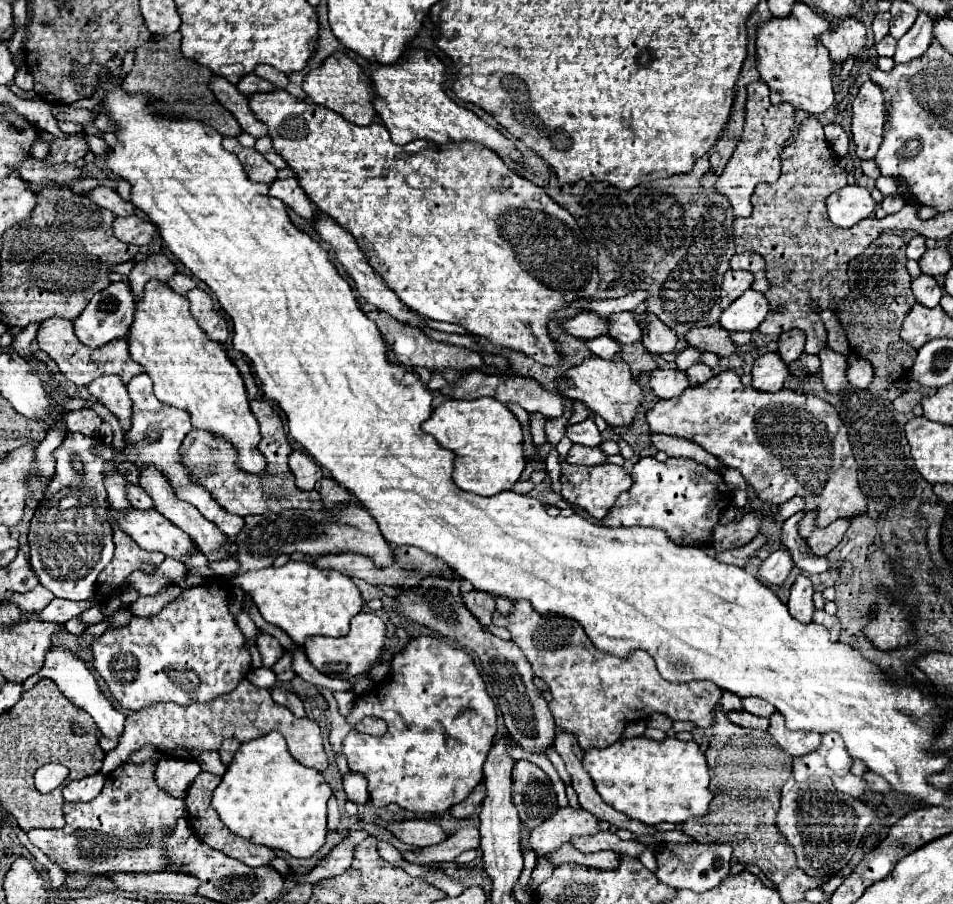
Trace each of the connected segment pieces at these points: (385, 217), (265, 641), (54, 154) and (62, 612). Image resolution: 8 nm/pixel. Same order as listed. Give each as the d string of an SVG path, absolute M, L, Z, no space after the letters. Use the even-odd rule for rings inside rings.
M270 91L270 93L254 93L248 97L250 111L258 121L262 121L268 127L268 135L272 139L274 151L288 163L288 167L296 173L296 179L300 181L302 191L308 195L308 199L328 217L332 217L338 225L342 225L348 233L352 233L358 241L358 245L364 249L370 265L374 271L398 293L398 297L416 313L422 317L434 319L434 321L448 321L462 325L474 335L486 337L490 343L498 347L508 347L514 351L522 351L524 355L536 359L542 365L558 365L562 361L556 343L548 337L548 317L562 309L564 305L570 305L572 301L580 297L592 297L600 285L600 275L596 271L596 249L592 243L588 243L578 229L576 219L558 203L554 203L542 187L536 183L516 175L498 155L494 155L488 147L474 145L474 143L450 143L450 145L432 145L424 139L412 141L408 145L394 145L390 141L390 133L380 123L370 123L366 127L358 127L354 123L348 123L342 115L316 105L308 101L300 101L292 97L286 91Z
M260 633L260 635L258 635L256 647L258 647L260 655L262 655L264 667L272 667L272 665L284 655L282 645L280 645L272 635L266 635L266 633Z
M68 135L66 139L56 139L48 155L48 163L74 163L88 153L88 145L82 135Z
M90 597L86 601L66 601L66 599L52 599L52 603L42 611L38 613L40 619L44 621L52 621L52 623L58 623L58 625L64 625L66 621L78 617L78 613L84 613L86 609L98 605L98 599L96 597Z

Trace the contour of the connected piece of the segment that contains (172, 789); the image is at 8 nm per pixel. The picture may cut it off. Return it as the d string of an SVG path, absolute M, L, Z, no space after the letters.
M162 755L156 763L154 779L162 791L166 791L172 797L186 797L188 787L200 773L198 763L190 759L178 759L170 755Z

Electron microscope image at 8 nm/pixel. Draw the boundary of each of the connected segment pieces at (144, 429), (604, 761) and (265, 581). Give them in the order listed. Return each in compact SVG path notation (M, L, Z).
M146 373L134 377L130 383L128 383L128 395L134 403L132 411L132 429L130 429L130 435L126 435L126 449L124 449L124 455L134 463L134 465L156 465L170 481L174 493L178 499L182 501L188 501L192 503L208 521L212 521L222 533L226 535L236 535L242 525L244 525L244 519L238 517L238 515L230 515L226 513L224 509L220 509L220 505L210 497L210 493L206 489L202 489L200 485L194 485L190 481L190 477L184 473L186 469L178 463L178 449L180 449L180 443L182 439L186 437L186 433L192 429L190 425L190 413L182 411L182 409L174 409L172 405L166 405L162 401L158 401L152 393L152 381L150 377L146 377Z
M648 737L618 739L610 747L588 749L584 755L584 769L590 773L594 787L604 803L644 825L658 825L662 821L684 823L688 817L704 817L710 811L710 803L714 799L714 793L710 791L706 757L696 741L680 741L678 737L666 737L662 741L654 741Z
M288 561L282 567L266 567L260 571L238 573L234 577L234 583L252 597L262 617L280 629L334 629L334 637L342 637L348 633L350 619L362 609L360 591L348 575L332 569L318 569L316 565L310 565L306 561Z

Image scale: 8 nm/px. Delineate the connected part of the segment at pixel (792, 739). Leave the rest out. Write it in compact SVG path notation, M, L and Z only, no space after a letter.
M778 711L770 715L768 733L778 741L778 745L784 751L788 751L794 757L812 753L820 745L820 735L818 733L806 733L806 731L794 731L792 733L792 731L788 731L784 721L782 721L782 715Z

